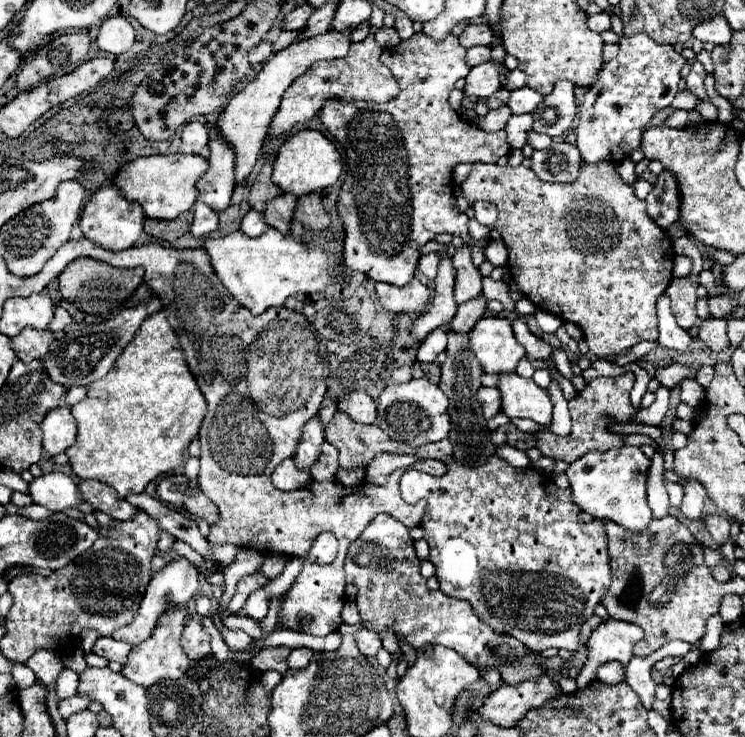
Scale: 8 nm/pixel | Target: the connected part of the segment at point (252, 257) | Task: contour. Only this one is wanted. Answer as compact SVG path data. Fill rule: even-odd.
M268 229L254 239L234 231L220 239L206 239L202 247L224 289L242 307L250 309L252 315L260 315L270 307L280 307L284 299L294 293L318 293L332 283L328 257L322 249L298 243L292 235L282 235L276 229Z

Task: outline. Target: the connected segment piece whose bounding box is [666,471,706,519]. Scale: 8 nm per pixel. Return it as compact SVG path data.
M666 471L666 479L680 483L684 487L684 499L680 505L682 515L688 519L702 519L704 517L704 501L706 501L706 489L698 481L686 481L684 477L678 477L672 471Z

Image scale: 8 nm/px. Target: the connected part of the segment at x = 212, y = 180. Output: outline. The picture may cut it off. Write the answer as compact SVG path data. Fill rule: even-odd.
M216 127L210 129L210 157L208 171L198 181L198 199L214 211L230 205L234 189L234 149L222 139Z

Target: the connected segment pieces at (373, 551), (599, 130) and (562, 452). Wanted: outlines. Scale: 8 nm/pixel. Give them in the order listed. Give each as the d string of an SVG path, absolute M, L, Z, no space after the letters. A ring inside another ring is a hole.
M382 513L370 521L364 533L350 547L344 561L344 571L346 583L352 583L358 589L356 605L360 609L364 627L376 633L390 631L394 635L402 635L414 649L426 645L454 649L474 667L496 667L506 685L518 685L526 679L546 673L538 663L540 653L530 651L522 663L518 661L518 665L498 661L488 647L490 641L498 639L498 633L494 633L474 615L472 605L468 601L448 597L442 591L428 591L426 579L420 575L420 559L414 553L410 529L394 517Z
M634 35L620 39L618 57L604 63L598 81L586 91L578 107L580 123L576 127L578 149L582 161L612 161L618 163L640 147L640 137L650 119L664 107L670 107L678 93L680 69L686 59L674 51L672 45L662 45L648 35Z
M624 373L620 377L596 377L570 401L570 415L572 415L572 433L566 437L554 435L548 427L540 427L532 433L536 439L536 447L542 455L554 459L554 461L566 461L574 463L584 453L596 449L596 451L610 451L624 447L624 437L610 433L608 425L612 423L630 423L634 421L636 409L630 403L630 389L634 385L634 373Z

